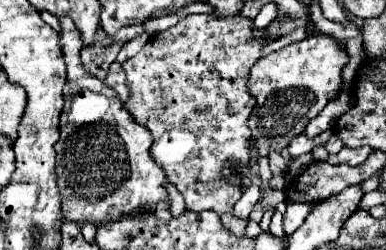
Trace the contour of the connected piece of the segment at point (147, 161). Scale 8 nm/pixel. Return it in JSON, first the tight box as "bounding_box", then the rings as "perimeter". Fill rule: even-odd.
{"bounding_box":[55,17,169,223],"perimeter":[[[59,17],[61,23],[61,51],[67,65],[67,83],[63,87],[63,111],[61,111],[61,137],[55,145],[57,151],[57,183],[61,193],[61,213],[63,219],[73,223],[103,223],[103,221],[119,221],[127,217],[135,207],[151,207],[159,201],[169,199],[163,183],[167,179],[165,171],[151,159],[149,147],[153,143],[153,135],[147,127],[135,123],[131,113],[123,107],[119,95],[95,79],[83,69],[79,51],[83,49],[81,33],[71,21],[71,17]]]}

